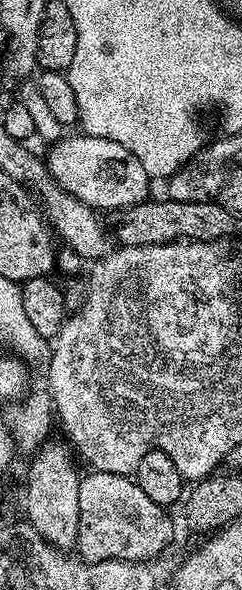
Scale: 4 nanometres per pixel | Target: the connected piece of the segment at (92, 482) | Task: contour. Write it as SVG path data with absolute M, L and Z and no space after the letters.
M92 470L81 477L78 488L78 540L75 549L79 557L88 562L107 558L145 562L150 557L163 555L164 549L172 542L172 522L168 519L168 514L169 511L154 504L154 500L150 500L150 496L146 496L146 492L142 492L142 488L129 475Z

